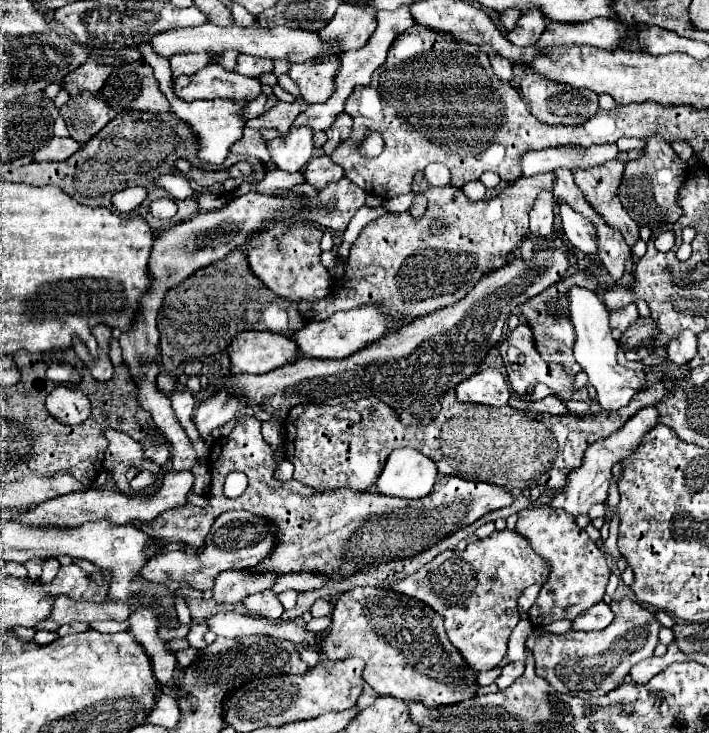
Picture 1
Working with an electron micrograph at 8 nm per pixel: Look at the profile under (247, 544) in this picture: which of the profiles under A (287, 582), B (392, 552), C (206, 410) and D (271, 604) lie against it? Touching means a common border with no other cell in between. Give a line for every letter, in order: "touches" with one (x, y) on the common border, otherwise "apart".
A: apart
B: touches (254, 513)
C: apart
D: apart

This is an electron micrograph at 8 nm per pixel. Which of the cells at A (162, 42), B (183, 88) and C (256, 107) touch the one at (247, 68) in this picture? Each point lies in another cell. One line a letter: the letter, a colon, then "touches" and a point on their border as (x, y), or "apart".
A: touches (256, 55)
B: touches (244, 74)
C: apart

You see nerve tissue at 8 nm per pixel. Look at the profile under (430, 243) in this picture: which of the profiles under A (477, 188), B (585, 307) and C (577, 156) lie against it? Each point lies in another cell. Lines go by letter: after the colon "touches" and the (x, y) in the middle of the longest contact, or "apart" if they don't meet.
A: touches (470, 199)
B: apart
C: touches (536, 174)

